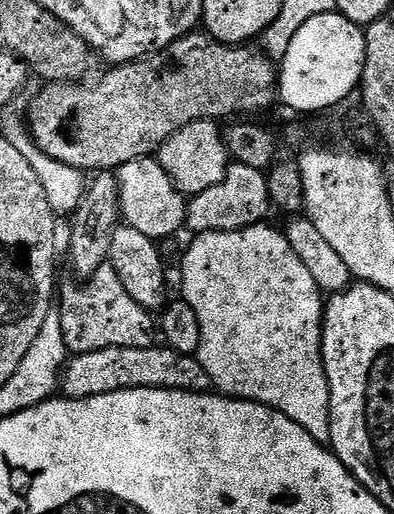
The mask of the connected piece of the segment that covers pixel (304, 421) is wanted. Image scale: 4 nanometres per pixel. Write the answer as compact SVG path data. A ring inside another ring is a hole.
M268 223L248 225L238 231L216 231L214 233L197 233L191 238L192 246L184 253L184 262L180 265L180 285L184 288L182 300L194 307L194 313L198 315L198 321L202 327L202 343L198 359L211 379L213 386L221 394L234 397L242 401L257 401L259 405L268 405L277 413L286 415L298 427L305 429L316 441L321 443L331 442L330 435L330 387L324 370L324 356L320 350L322 336L322 322L324 320L325 302L322 300L322 291L314 283L314 275L306 271L306 263L294 255L287 236L276 229L271 229Z

